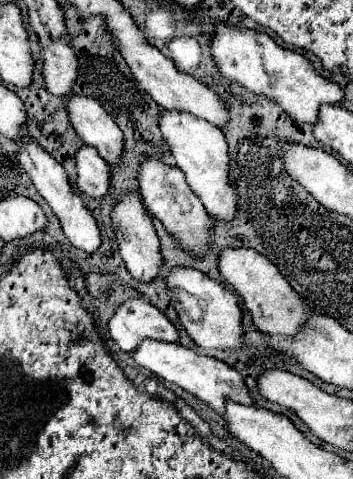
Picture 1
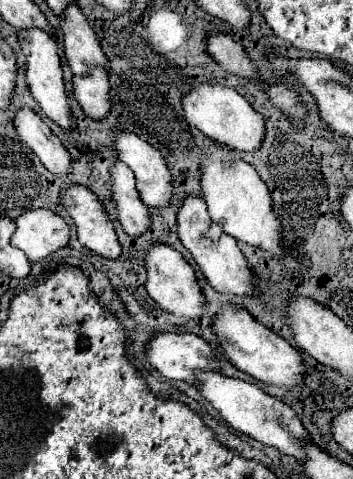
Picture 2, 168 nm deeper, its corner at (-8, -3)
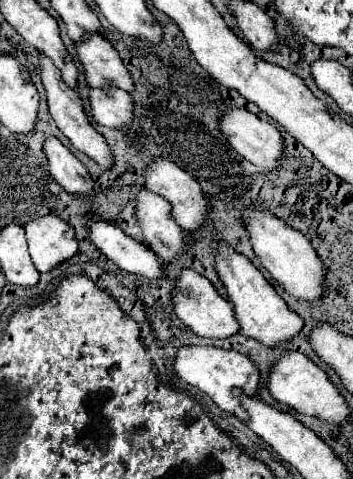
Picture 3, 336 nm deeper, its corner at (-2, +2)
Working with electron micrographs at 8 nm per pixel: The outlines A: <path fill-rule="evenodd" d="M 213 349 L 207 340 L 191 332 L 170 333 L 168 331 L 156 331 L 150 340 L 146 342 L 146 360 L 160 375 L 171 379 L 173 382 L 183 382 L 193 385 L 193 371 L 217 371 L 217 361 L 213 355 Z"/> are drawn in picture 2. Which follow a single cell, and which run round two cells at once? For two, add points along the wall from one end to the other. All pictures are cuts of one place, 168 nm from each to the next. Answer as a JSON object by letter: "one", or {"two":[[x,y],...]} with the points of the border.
{"A":"one"}

